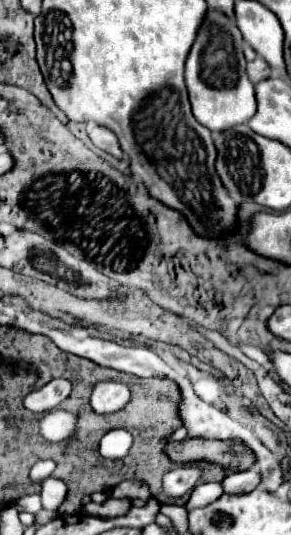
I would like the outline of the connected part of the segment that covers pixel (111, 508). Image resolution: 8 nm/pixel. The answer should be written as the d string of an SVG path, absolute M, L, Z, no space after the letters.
M109 497L105 503L97 504L90 501L85 505L85 513L97 517L119 517L131 509L131 499L115 499Z

